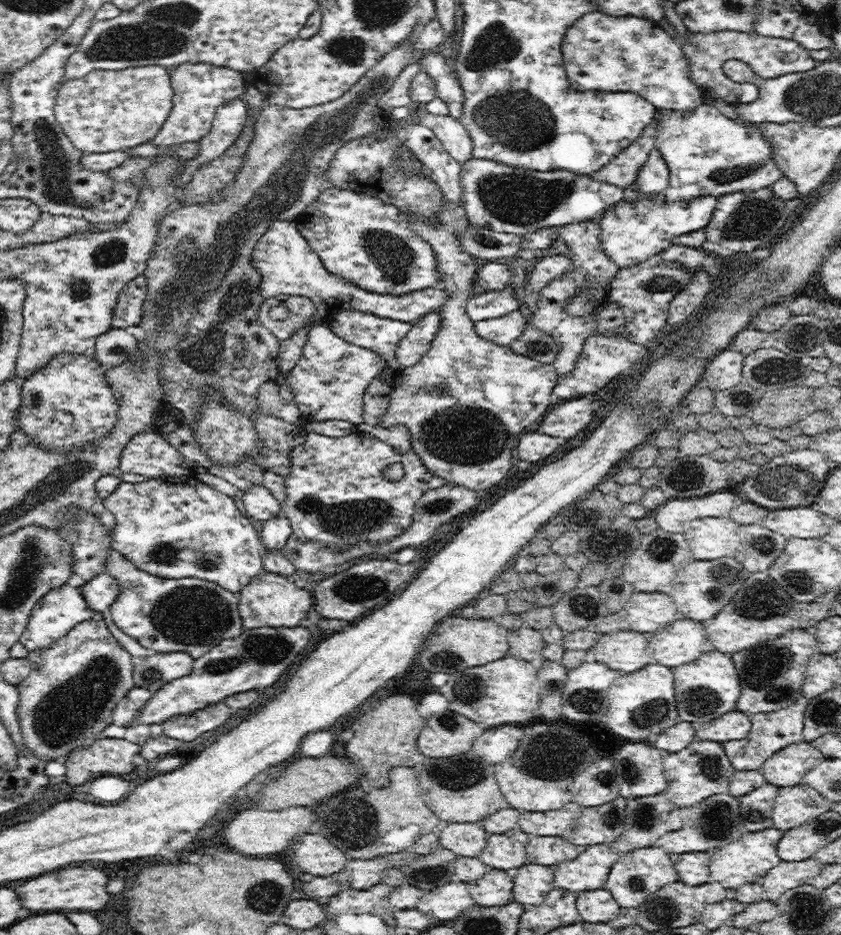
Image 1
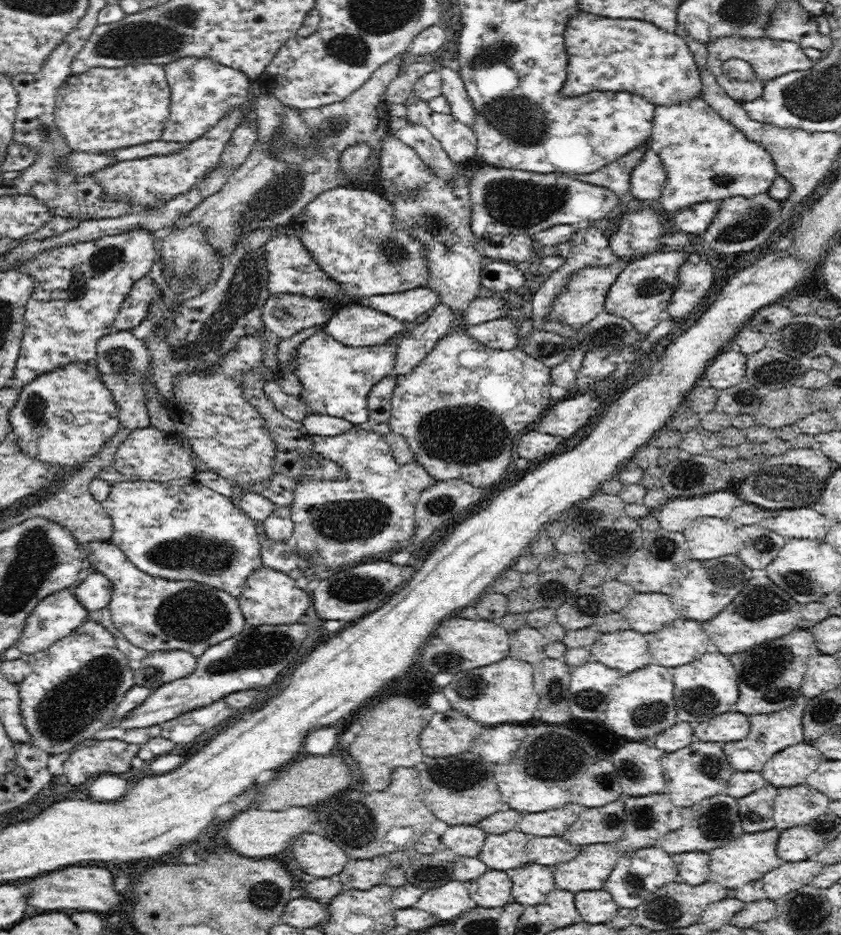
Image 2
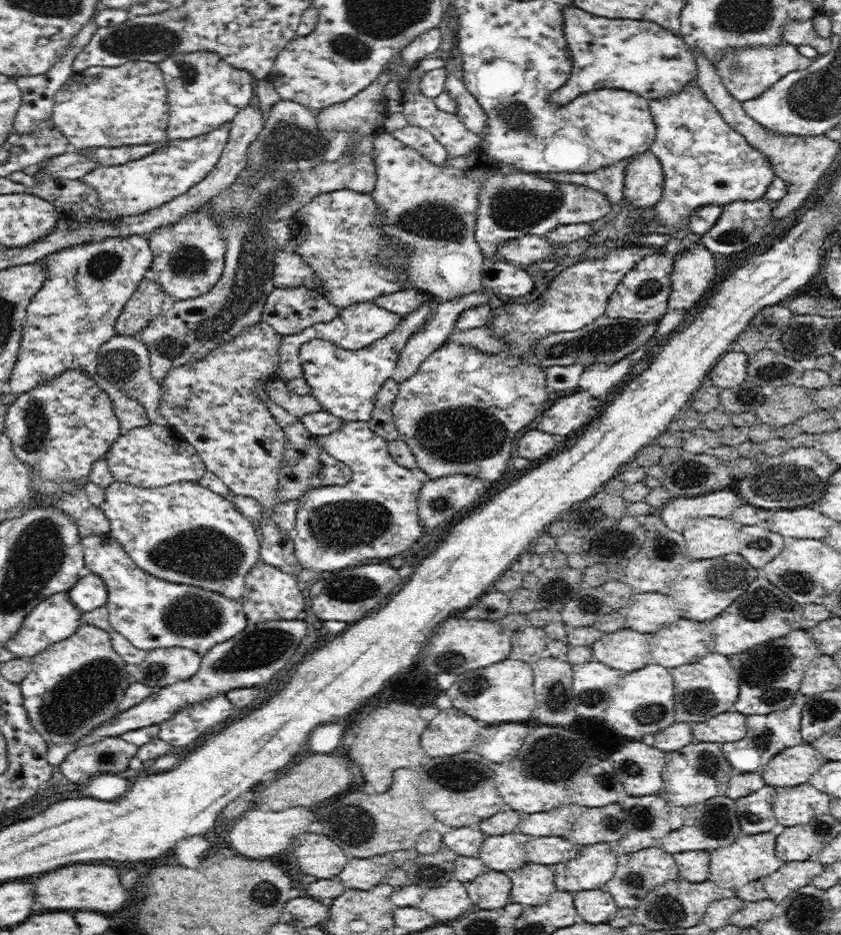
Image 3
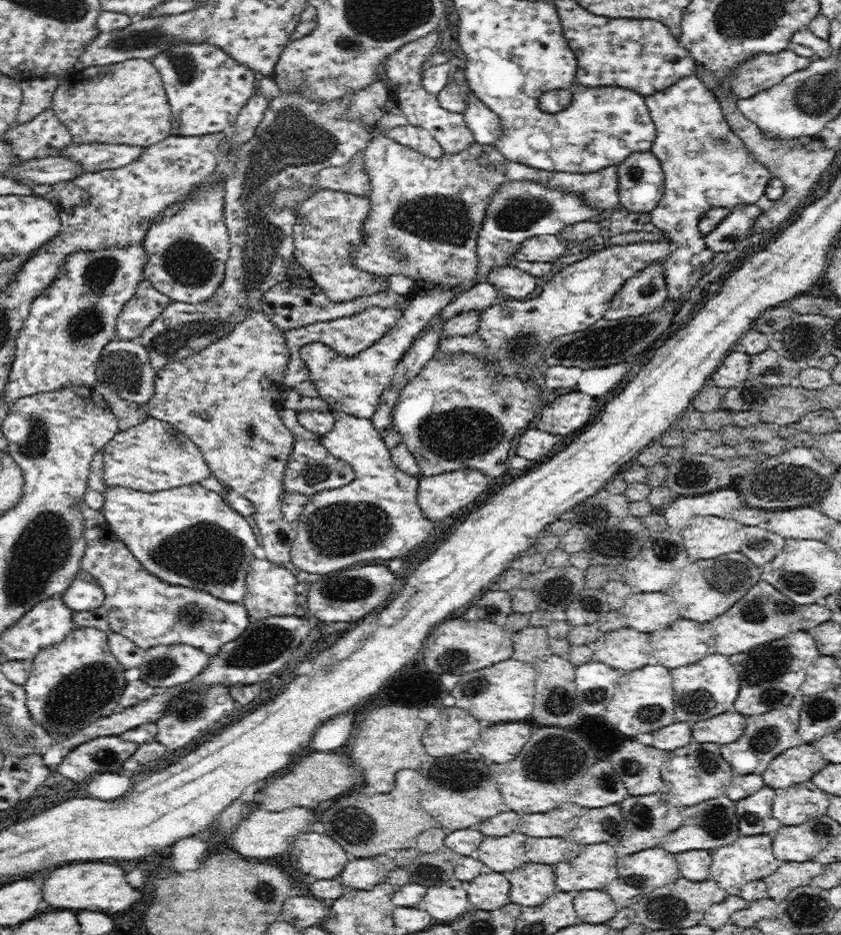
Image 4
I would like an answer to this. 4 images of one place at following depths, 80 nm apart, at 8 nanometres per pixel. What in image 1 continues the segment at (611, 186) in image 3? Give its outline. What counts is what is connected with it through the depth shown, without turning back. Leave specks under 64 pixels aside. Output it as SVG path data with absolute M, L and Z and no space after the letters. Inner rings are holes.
M660 109L656 110L652 122L644 128L644 131L630 146L618 153L615 160L606 164L604 168L594 172L592 178L601 180L618 188L633 188L642 166L648 161L648 157L655 147L657 135L657 122L662 116Z

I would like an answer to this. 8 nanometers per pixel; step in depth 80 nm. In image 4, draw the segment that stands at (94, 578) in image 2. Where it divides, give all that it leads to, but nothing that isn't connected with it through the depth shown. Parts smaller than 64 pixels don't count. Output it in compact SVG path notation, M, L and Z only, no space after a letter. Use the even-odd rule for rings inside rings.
M84 573L76 576L62 597L63 603L75 613L103 606L105 594L100 583L89 573Z

